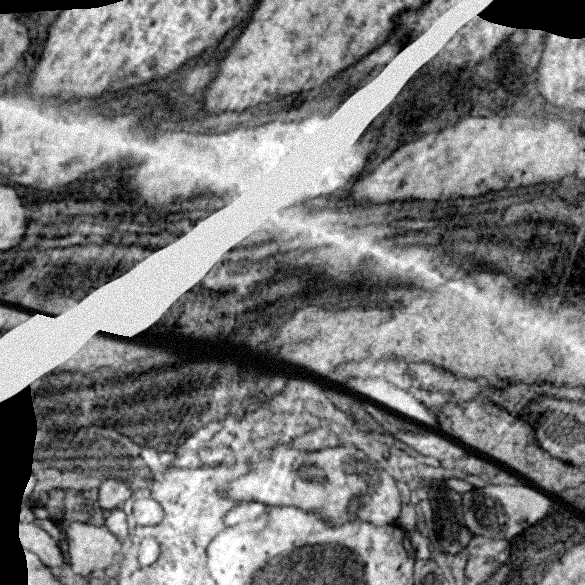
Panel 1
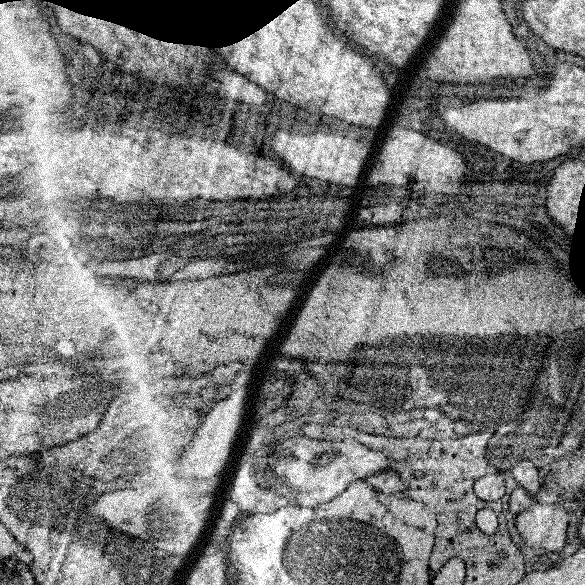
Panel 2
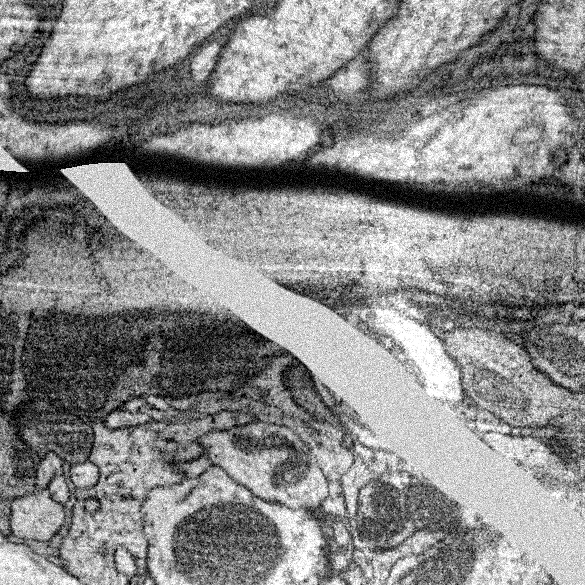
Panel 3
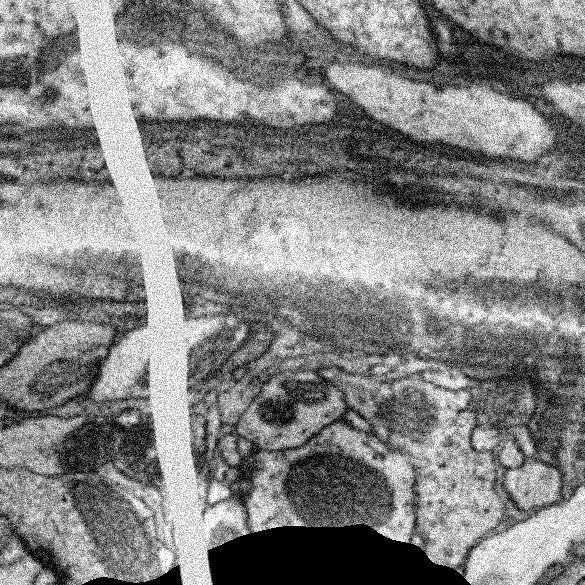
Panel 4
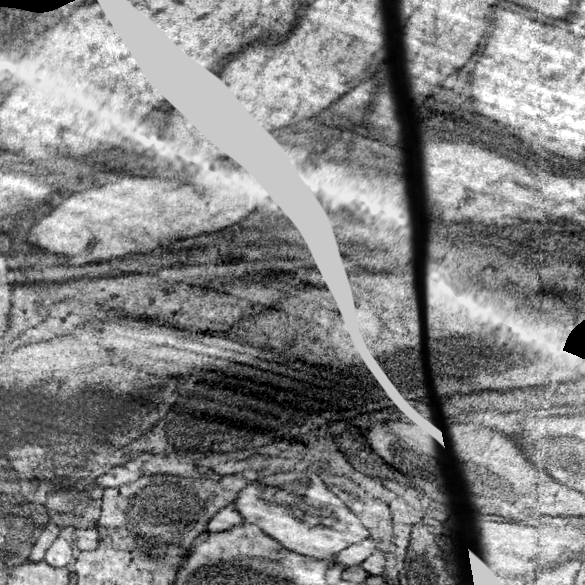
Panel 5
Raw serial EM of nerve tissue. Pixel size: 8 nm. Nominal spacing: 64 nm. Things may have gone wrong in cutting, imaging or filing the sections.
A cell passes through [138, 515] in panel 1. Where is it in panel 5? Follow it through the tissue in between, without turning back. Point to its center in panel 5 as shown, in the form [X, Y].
[87, 539]

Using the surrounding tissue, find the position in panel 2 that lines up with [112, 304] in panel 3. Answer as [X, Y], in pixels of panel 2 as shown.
[454, 326]

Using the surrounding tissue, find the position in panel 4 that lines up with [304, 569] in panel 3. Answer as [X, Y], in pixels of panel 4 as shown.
[257, 502]

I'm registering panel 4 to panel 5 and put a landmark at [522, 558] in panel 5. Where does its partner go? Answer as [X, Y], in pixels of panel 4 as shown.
[7, 456]

